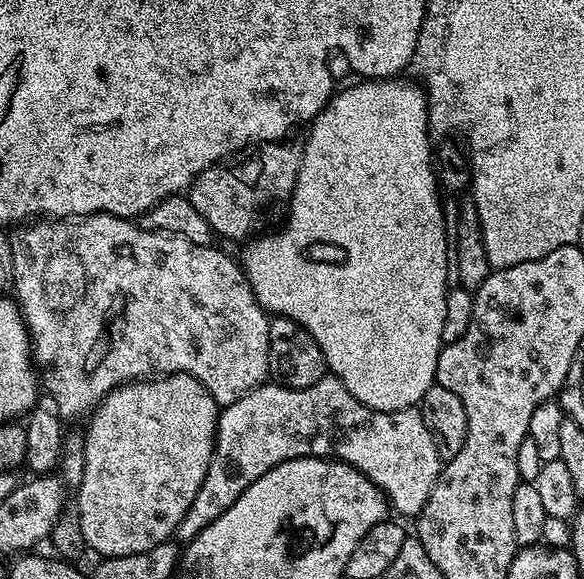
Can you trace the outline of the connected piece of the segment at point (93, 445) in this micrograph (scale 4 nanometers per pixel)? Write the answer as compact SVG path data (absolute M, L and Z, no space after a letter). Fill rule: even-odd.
M175 374L173 376L163 376L161 378L147 378L136 380L129 384L121 384L119 388L114 388L94 409L89 417L86 430L84 429L85 440L83 442L84 454L84 476L83 481L77 488L76 509L79 514L80 528L83 531L85 547L91 552L99 552L97 555L102 558L112 556L127 556L128 554L140 554L144 550L152 550L152 546L160 546L167 543L177 533L180 522L184 514L192 506L196 498L196 490L204 482L204 474L208 474L210 459L214 453L214 434L218 431L218 414L220 405L214 401L212 394L196 378L185 374Z

